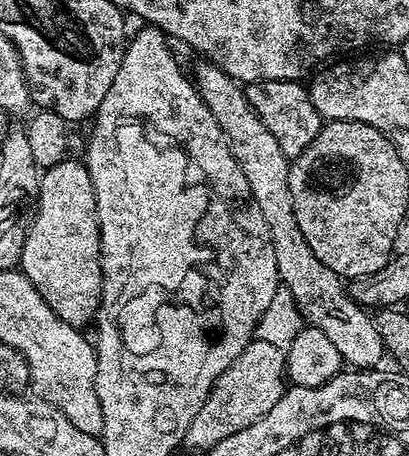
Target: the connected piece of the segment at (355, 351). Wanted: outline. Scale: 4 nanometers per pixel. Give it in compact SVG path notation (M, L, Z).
M206 60L196 61L195 74L193 81L199 95L203 97L203 103L213 112L213 120L217 120L217 128L225 136L229 144L229 152L233 152L233 160L241 164L241 172L245 172L245 180L249 180L249 192L251 199L257 204L261 216L265 216L265 225L269 227L269 236L273 240L273 257L277 259L277 272L282 289L293 292L293 300L297 300L297 308L303 314L304 323L321 328L325 336L336 346L337 352L341 352L344 363L355 370L373 370L380 365L379 362L385 358L383 341L375 327L374 317L364 307L359 306L349 293L344 279L333 272L333 268L325 268L317 256L313 256L313 248L305 240L301 228L297 228L297 212L293 212L293 192L289 192L289 172L291 171L291 162L281 152L281 144L277 144L277 139L269 128L257 116L257 112L249 104L246 89L234 78L230 78L217 64Z

